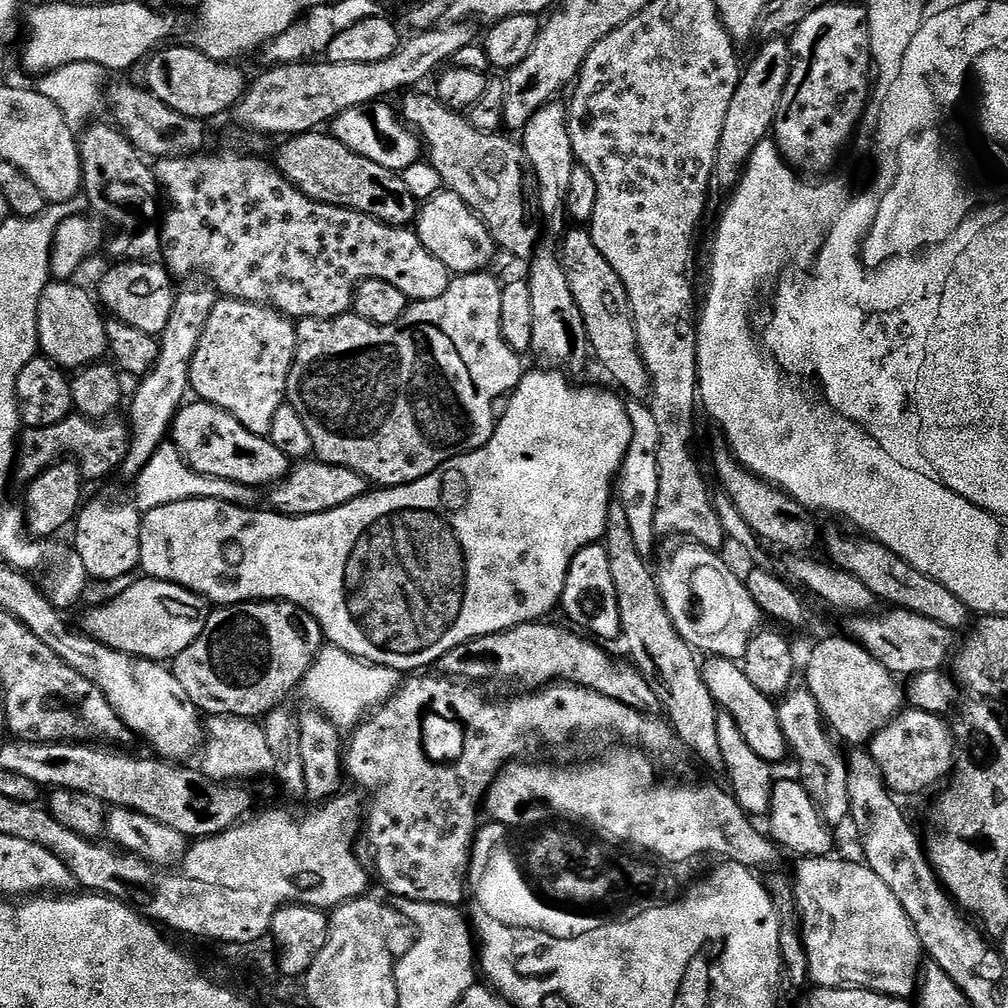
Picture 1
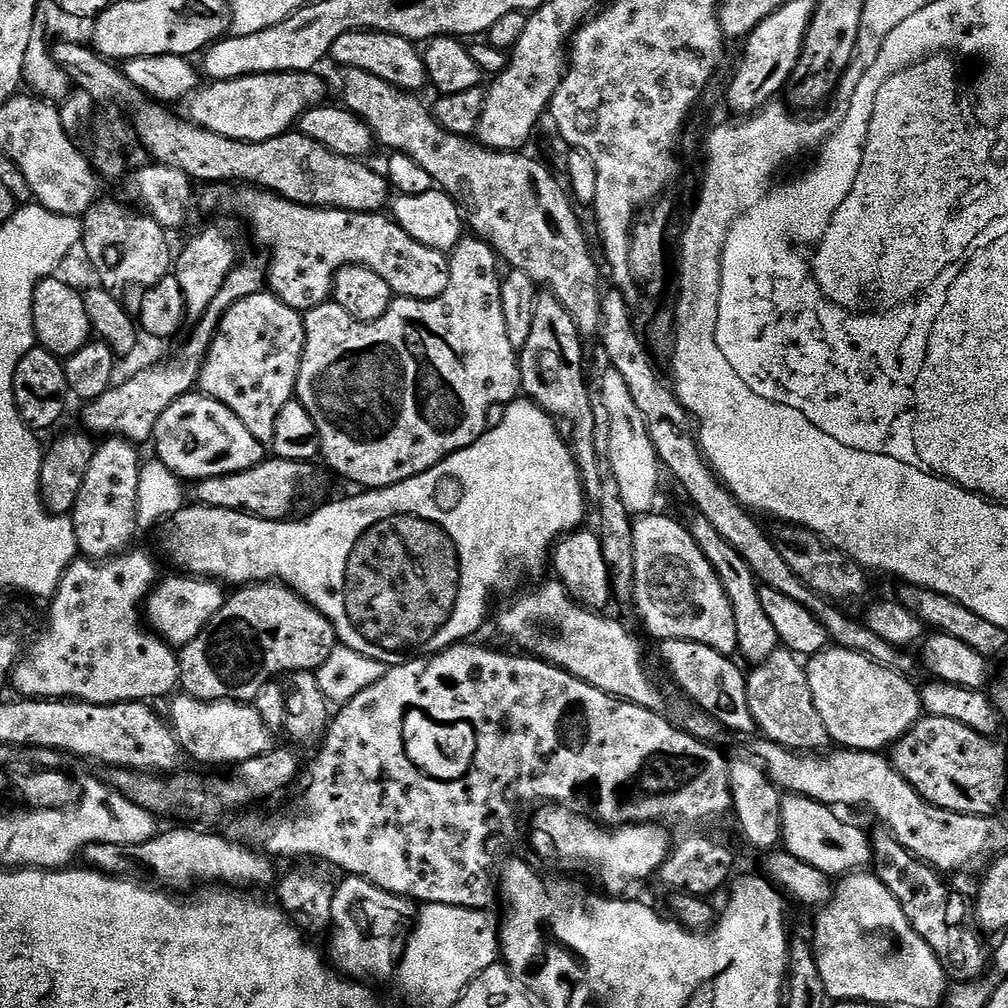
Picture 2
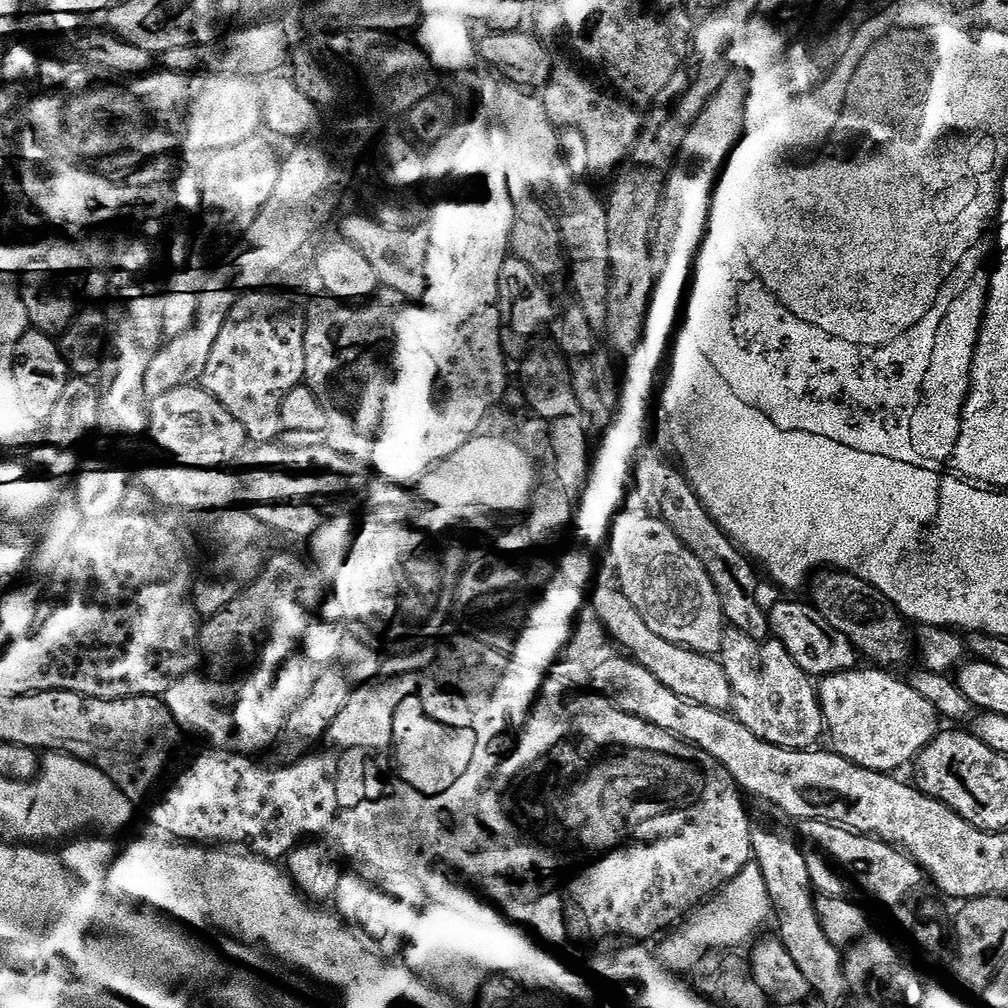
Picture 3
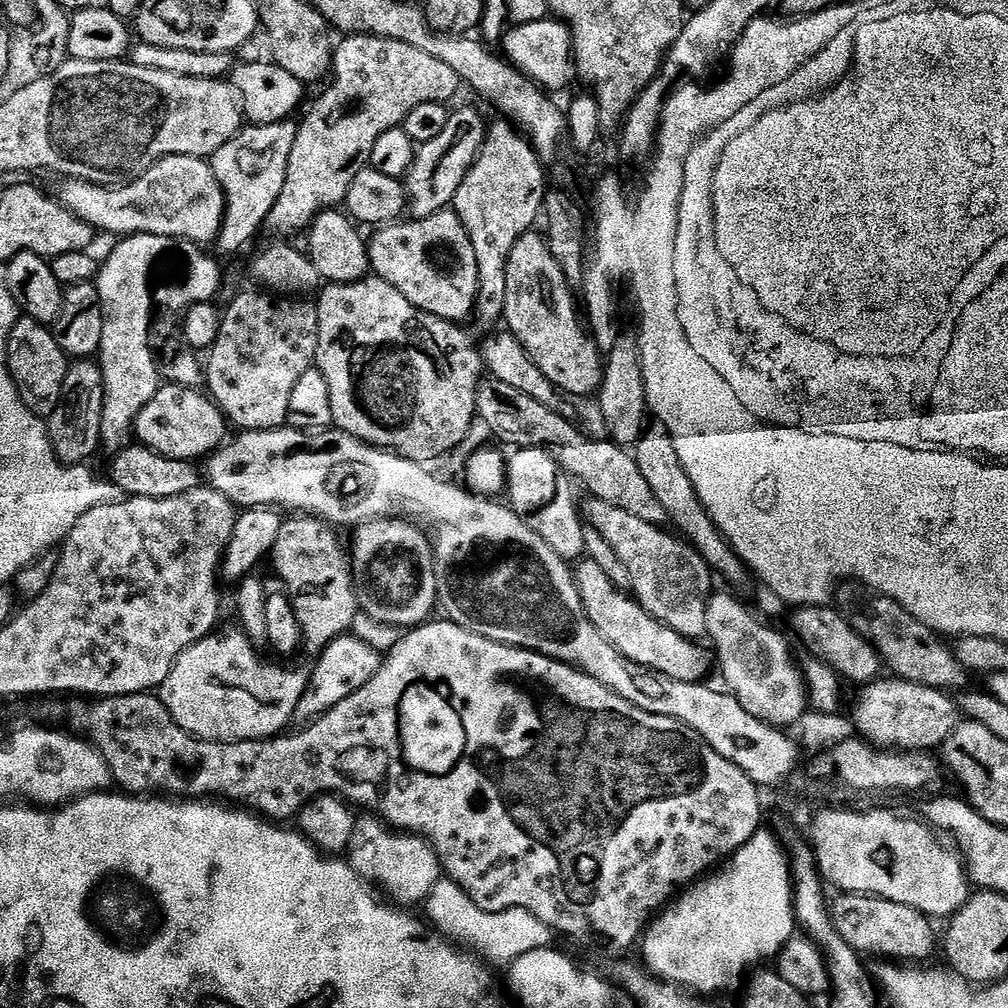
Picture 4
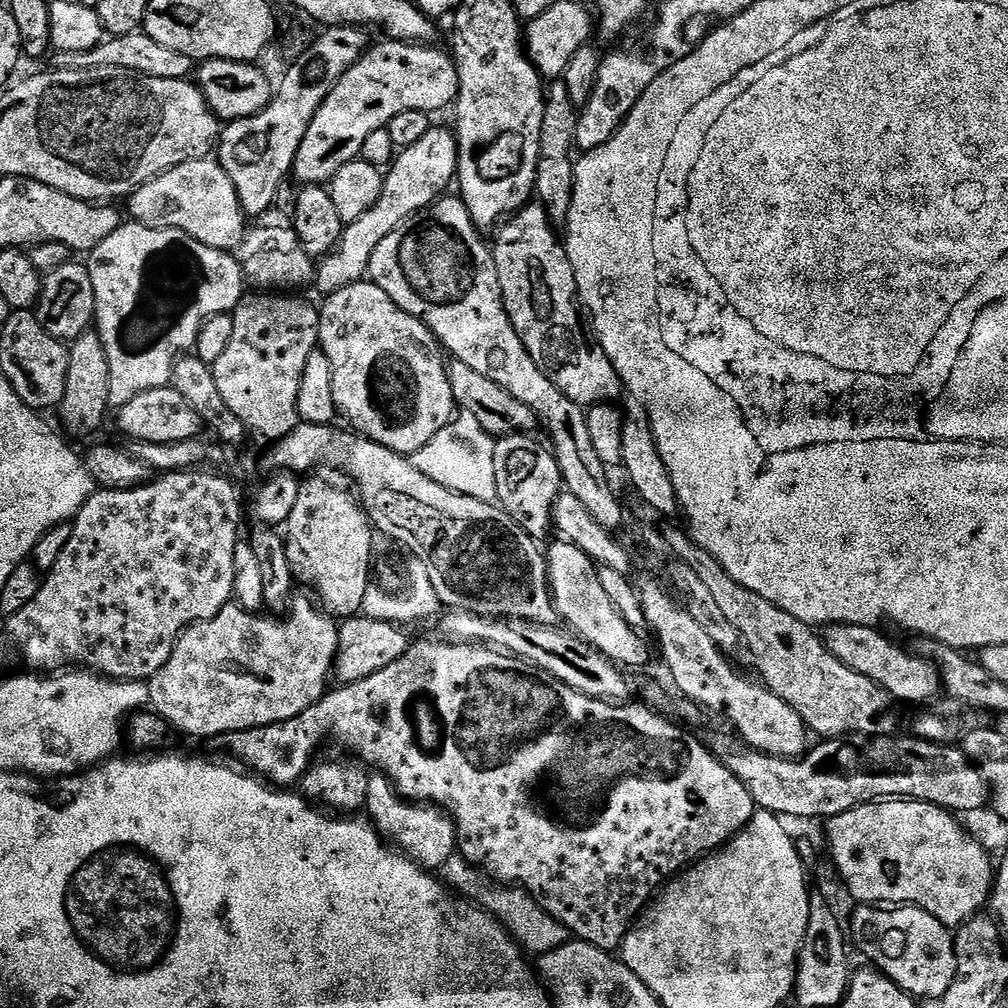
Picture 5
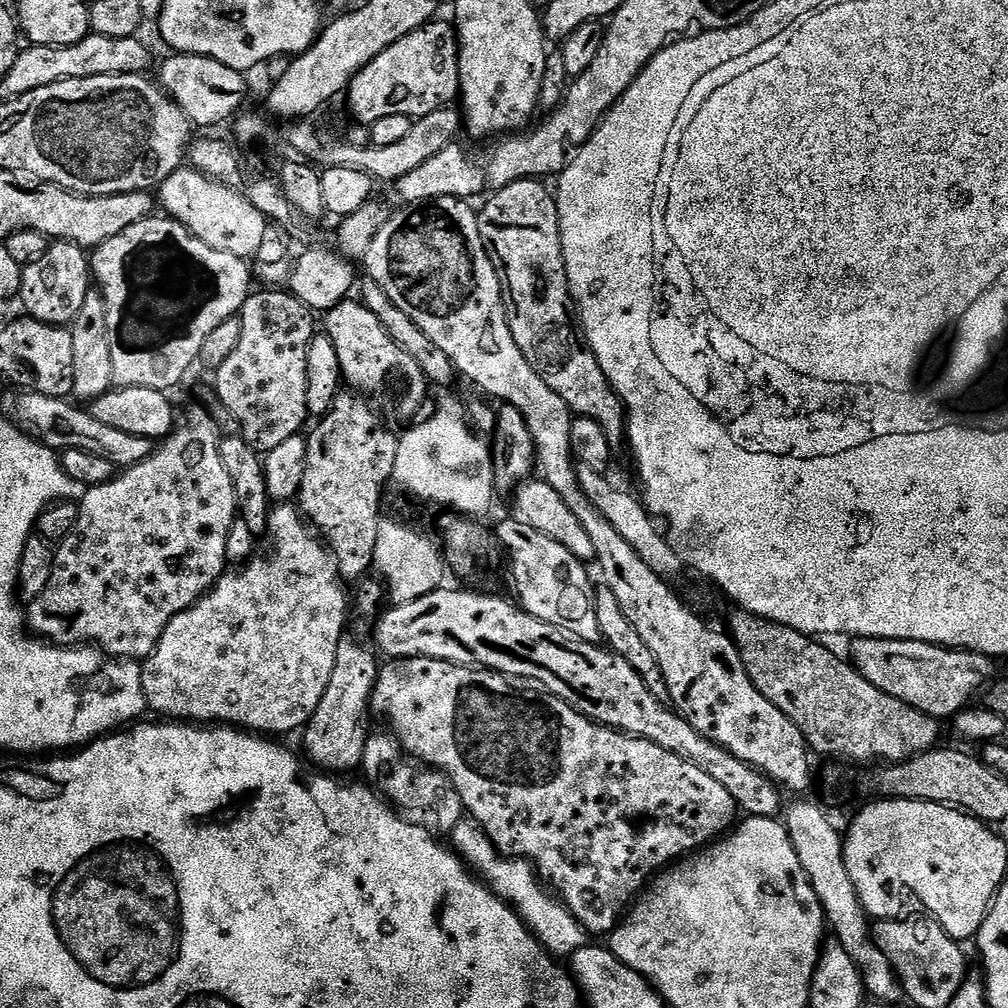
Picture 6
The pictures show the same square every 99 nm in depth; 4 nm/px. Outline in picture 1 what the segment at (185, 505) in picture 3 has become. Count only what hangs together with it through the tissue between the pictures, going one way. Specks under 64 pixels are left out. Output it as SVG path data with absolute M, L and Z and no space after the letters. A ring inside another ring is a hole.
M315 458L297 463L284 479L271 485L267 493L271 511L280 512L283 516L309 516L322 514L326 510L338 510L338 506L346 506L358 498L362 498L370 490L370 482L362 474L350 470L346 466L334 466Z

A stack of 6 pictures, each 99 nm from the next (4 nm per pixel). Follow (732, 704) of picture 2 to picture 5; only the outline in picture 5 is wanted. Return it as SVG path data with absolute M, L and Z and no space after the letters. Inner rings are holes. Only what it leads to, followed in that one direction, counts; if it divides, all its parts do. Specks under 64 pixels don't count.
M567 542L559 543L546 548L548 582L557 617L561 621L565 620L569 624L567 627L575 635L591 648L598 649L608 660L625 669L642 667L648 660L648 648L640 637L643 635L624 621L610 602L606 590L602 590L600 568L596 561L591 560L578 546Z

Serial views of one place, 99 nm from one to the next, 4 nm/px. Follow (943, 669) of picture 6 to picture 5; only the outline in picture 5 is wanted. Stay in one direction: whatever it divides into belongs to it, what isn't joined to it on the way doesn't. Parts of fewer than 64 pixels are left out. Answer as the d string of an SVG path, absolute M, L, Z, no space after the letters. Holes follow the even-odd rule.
M834 624L827 629L826 643L828 649L834 654L834 658L838 658L846 666L850 666L850 670L854 670L858 674L862 674L866 678L870 678L881 688L892 695L893 701L901 702L905 700L908 704L924 704L927 700L932 700L942 692L940 682L940 672L932 665L931 662L924 659L919 654L907 652L904 648L899 648L892 640L887 640L883 636L879 627L867 628L861 624Z

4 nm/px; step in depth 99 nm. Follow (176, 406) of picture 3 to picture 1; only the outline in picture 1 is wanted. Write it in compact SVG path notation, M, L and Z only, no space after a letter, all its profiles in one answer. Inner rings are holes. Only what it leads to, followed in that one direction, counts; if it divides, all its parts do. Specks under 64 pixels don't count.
M188 402L181 407L170 431L171 443L193 471L214 479L228 479L255 490L262 490L264 487L267 489L288 475L290 461L266 436L250 434L250 430L246 430L246 426L238 422L238 418L226 414L226 410L218 406L195 403Z

